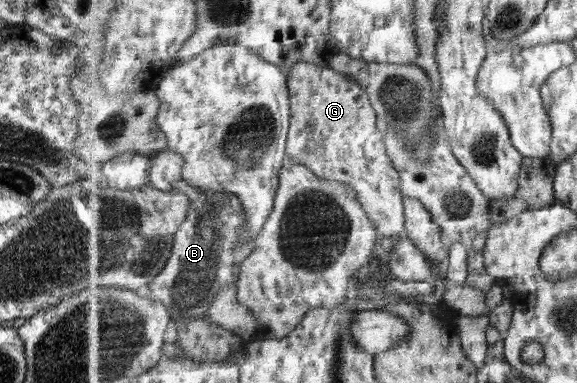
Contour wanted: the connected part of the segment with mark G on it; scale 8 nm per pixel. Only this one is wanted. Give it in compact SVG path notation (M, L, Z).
M300 62L289 73L292 93L287 155L322 179L343 181L356 193L375 228L384 236L404 237L405 203L400 172L388 155L384 129L367 89L328 66Z

